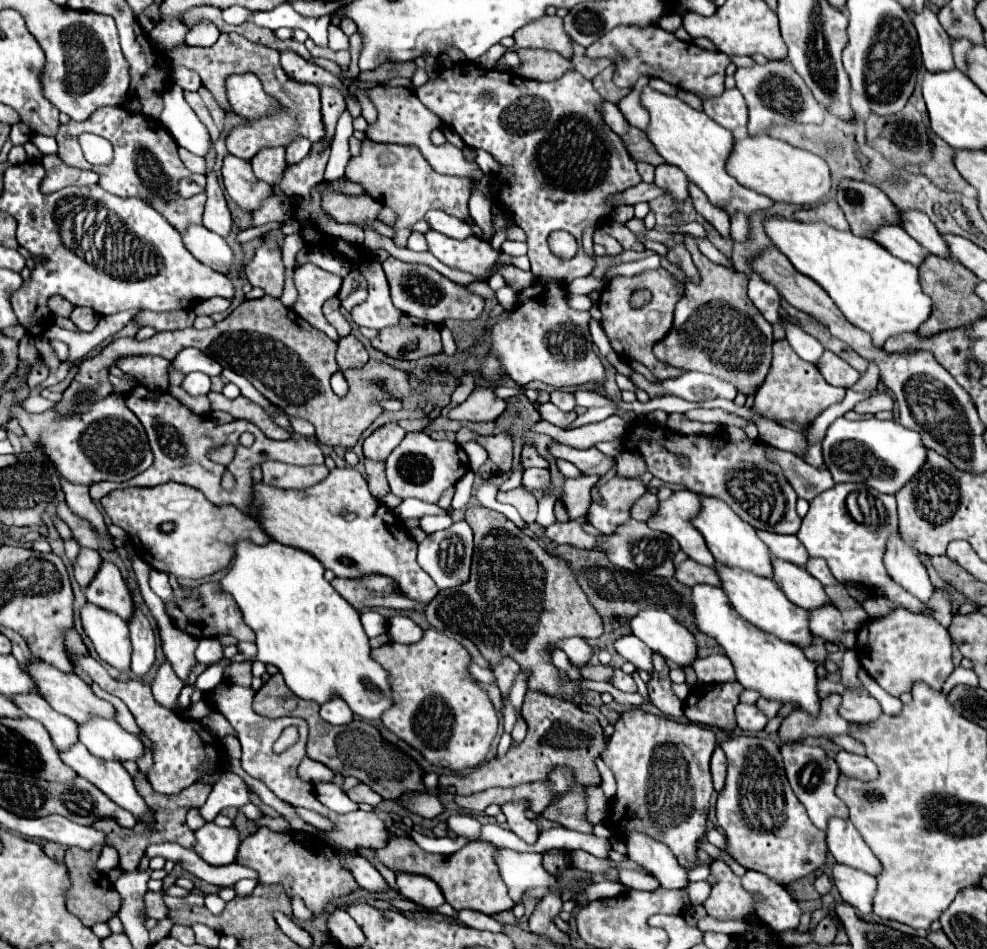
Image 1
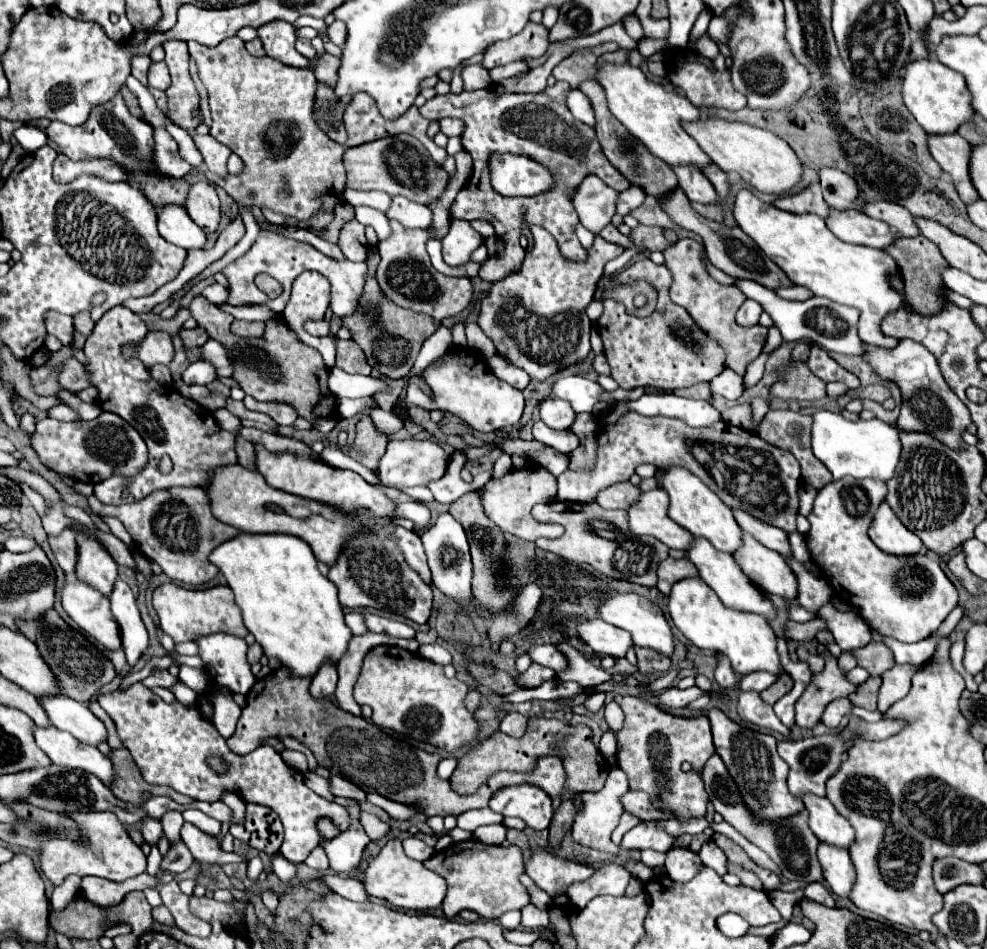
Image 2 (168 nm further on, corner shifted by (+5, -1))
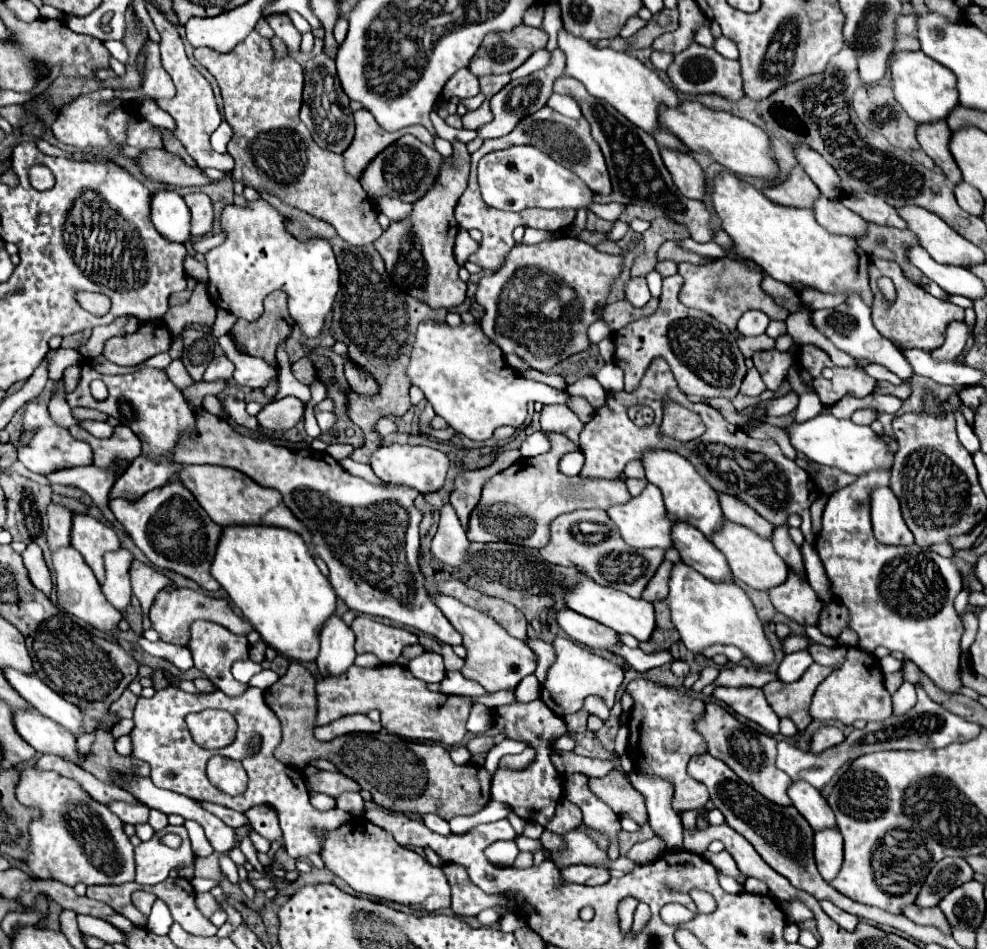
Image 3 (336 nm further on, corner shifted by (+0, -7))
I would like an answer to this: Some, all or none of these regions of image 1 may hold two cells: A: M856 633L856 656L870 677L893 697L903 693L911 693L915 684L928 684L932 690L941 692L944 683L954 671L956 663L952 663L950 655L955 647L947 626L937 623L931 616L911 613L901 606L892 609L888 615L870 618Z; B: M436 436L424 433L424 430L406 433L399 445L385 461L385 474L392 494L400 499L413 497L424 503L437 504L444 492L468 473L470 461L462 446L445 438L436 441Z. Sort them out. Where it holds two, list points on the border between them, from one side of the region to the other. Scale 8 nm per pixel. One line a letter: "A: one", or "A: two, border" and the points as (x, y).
A: one
B: one

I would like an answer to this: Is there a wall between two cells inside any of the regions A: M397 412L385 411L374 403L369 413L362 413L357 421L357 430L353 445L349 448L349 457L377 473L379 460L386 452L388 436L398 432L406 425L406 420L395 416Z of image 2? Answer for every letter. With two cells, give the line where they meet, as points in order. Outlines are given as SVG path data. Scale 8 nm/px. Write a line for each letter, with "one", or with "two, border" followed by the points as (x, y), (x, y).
A: two, border (369, 413), (369, 417), (374, 425), (387, 436)

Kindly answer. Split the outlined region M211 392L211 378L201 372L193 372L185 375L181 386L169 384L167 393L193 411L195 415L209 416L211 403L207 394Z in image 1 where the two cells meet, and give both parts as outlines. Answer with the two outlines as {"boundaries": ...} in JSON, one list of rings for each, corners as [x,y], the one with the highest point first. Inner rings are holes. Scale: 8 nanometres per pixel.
{"boundaries":[[[[201,372],[188,373],[185,375],[181,387],[193,396],[207,395],[211,392],[211,378]]],[[[169,384],[167,393],[171,393],[174,398],[193,411],[195,415],[209,416],[211,413],[211,403],[207,395],[193,396],[184,391],[181,386],[172,386]]]]}

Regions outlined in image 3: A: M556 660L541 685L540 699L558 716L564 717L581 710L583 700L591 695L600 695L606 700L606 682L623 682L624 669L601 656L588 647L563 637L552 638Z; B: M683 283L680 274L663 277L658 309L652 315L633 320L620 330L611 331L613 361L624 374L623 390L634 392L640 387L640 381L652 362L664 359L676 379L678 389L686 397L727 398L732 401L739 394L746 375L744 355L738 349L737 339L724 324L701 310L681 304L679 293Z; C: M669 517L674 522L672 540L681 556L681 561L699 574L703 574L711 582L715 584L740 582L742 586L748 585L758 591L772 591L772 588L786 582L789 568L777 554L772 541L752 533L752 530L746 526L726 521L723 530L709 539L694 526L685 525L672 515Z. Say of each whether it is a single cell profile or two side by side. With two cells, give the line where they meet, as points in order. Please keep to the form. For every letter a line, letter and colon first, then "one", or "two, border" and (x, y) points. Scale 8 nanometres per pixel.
A: one
B: one
C: two, border (711, 539), (725, 558), (729, 570), (736, 581)

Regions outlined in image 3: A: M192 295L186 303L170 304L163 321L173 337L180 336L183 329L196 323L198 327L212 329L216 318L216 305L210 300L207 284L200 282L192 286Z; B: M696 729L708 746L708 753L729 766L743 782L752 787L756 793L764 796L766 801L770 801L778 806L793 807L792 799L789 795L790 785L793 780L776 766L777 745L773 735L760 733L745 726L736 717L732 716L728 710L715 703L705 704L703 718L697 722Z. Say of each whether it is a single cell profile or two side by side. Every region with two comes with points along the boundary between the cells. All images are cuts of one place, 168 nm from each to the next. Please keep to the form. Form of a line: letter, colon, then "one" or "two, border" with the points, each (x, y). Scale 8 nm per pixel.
A: one
B: one

